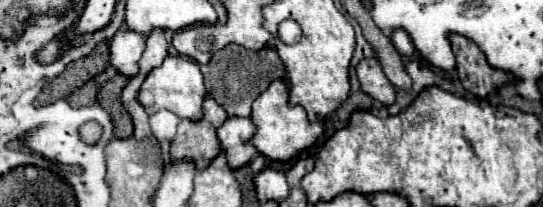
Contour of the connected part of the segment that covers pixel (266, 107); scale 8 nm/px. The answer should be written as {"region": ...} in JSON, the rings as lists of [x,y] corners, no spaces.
{"region":[[[279,79],[275,83],[271,83],[267,87],[267,91],[263,91],[255,101],[253,101],[253,113],[251,113],[251,121],[255,123],[257,131],[251,137],[251,145],[255,145],[255,149],[259,153],[263,153],[269,159],[277,159],[277,161],[289,161],[293,159],[297,153],[305,151],[307,147],[311,147],[315,143],[315,139],[323,133],[323,123],[311,123],[307,119],[307,113],[303,107],[295,105],[291,107],[287,103],[289,97],[289,85],[287,81]]]}

